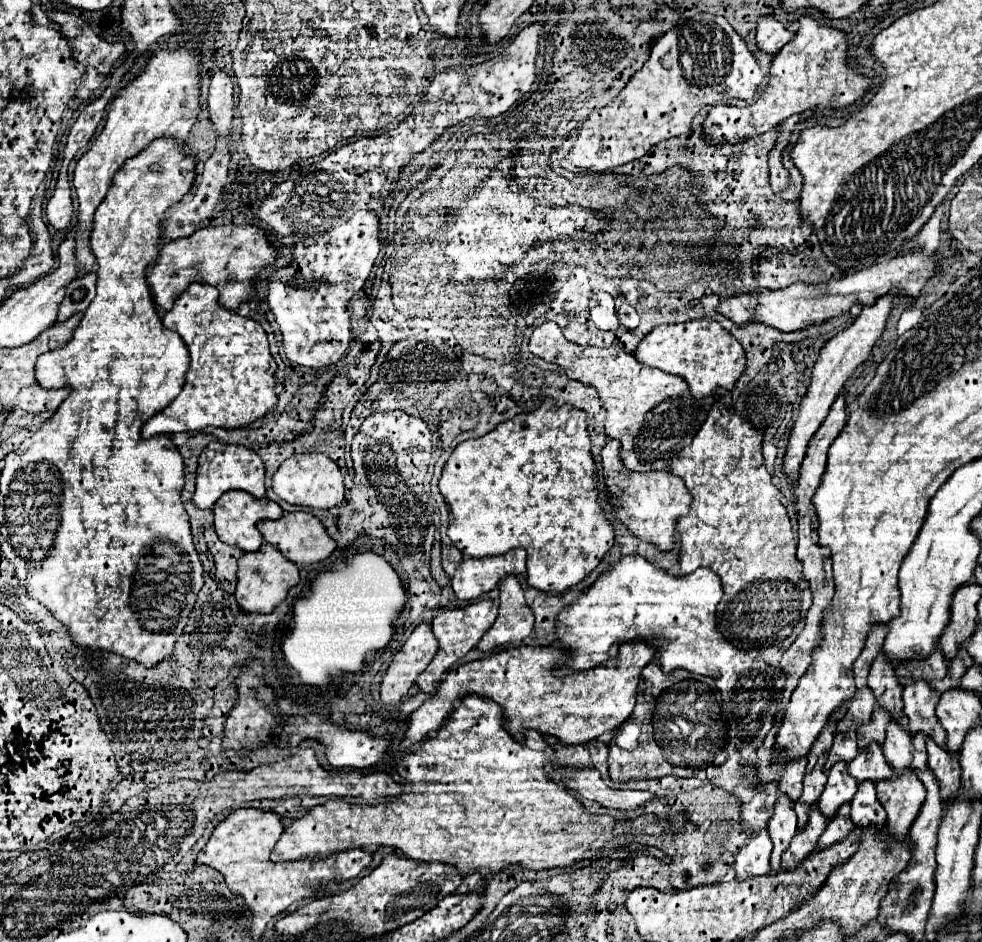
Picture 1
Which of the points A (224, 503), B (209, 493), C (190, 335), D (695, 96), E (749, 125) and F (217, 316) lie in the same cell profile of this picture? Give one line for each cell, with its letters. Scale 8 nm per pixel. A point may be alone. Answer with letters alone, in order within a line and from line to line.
A
B
C F
D
E

